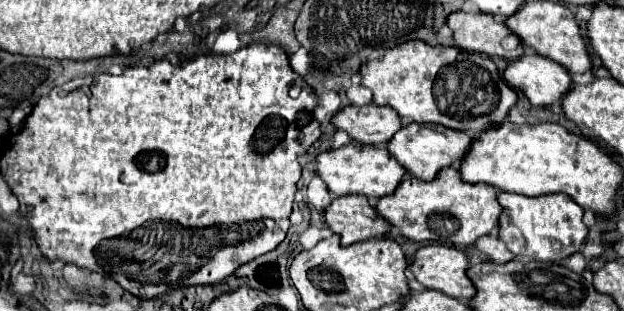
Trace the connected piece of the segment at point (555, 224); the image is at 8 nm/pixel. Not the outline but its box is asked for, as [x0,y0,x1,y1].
[497,192,587,262]

